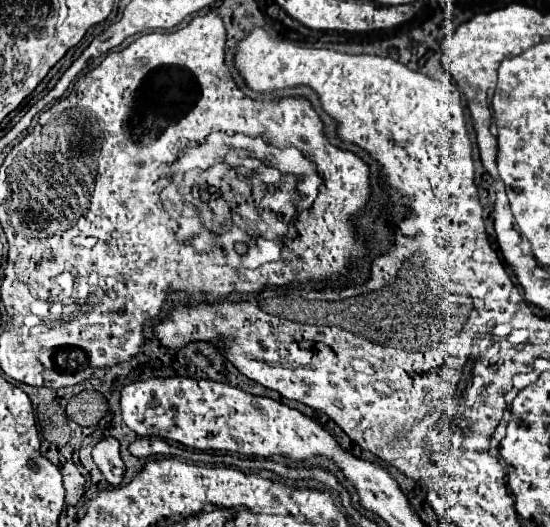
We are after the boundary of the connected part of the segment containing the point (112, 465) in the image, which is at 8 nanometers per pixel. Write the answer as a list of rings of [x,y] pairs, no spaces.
[[[102,439],[94,451],[92,451],[94,463],[98,465],[98,469],[102,471],[102,475],[106,477],[108,483],[112,485],[120,485],[122,477],[124,477],[124,463],[120,459],[120,443],[118,439]]]

